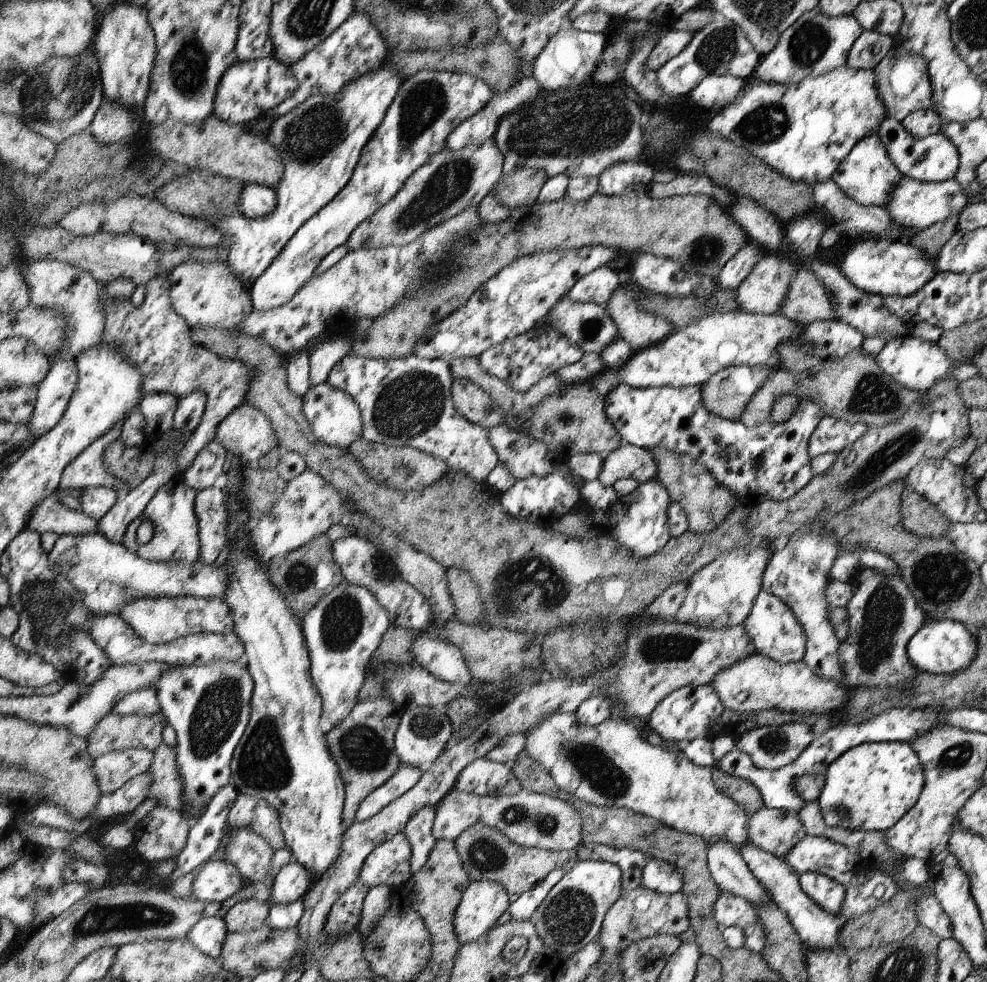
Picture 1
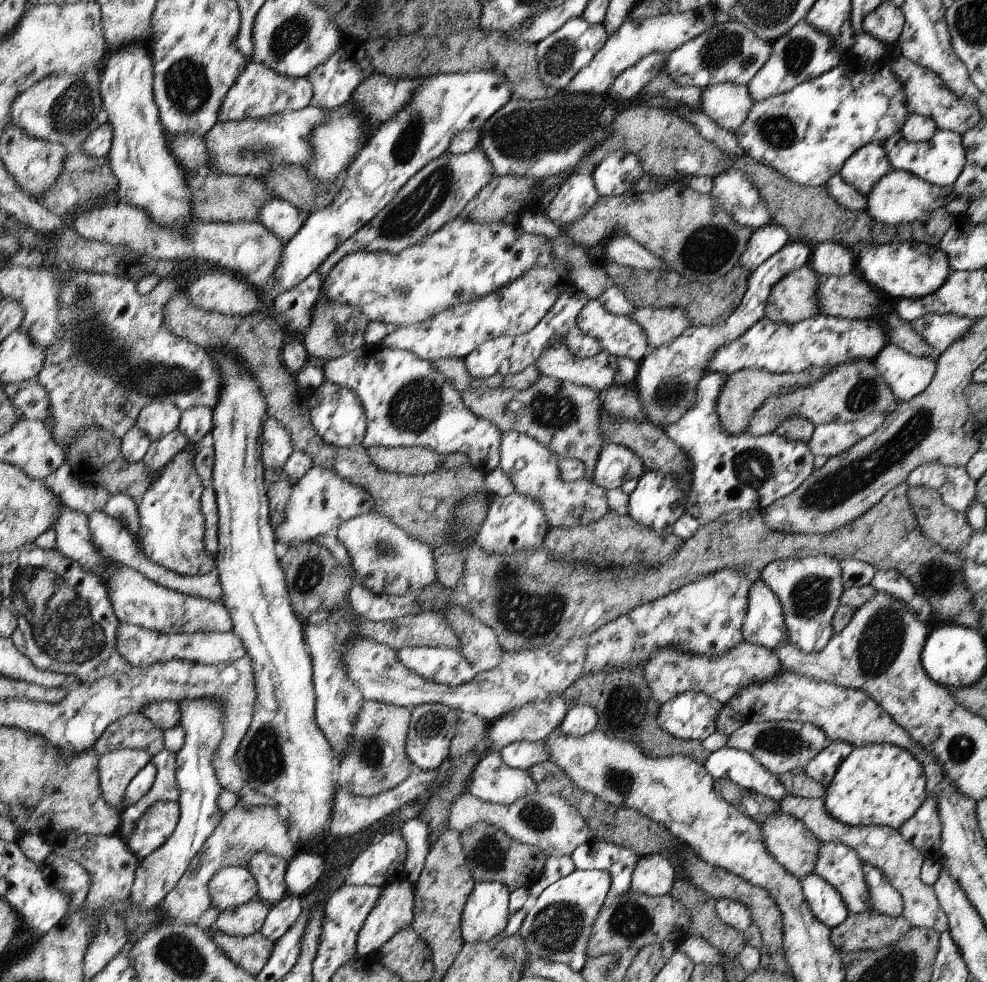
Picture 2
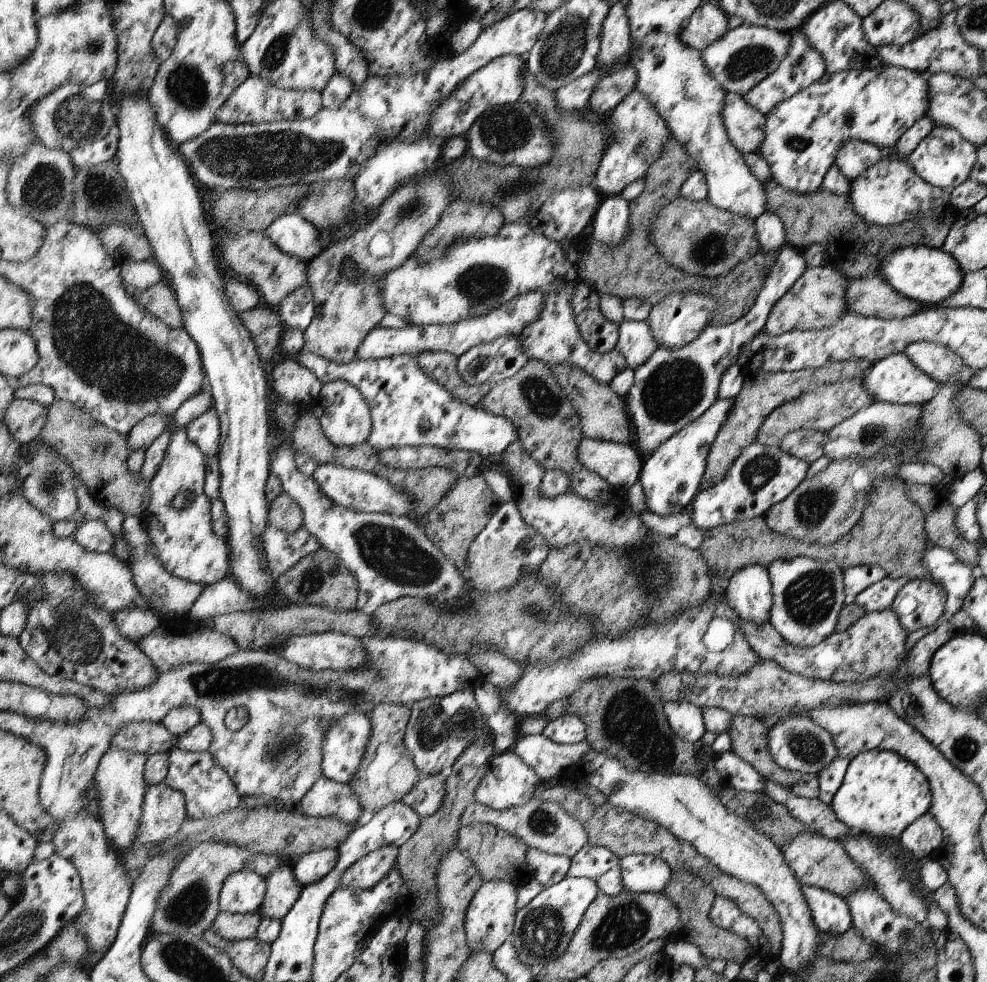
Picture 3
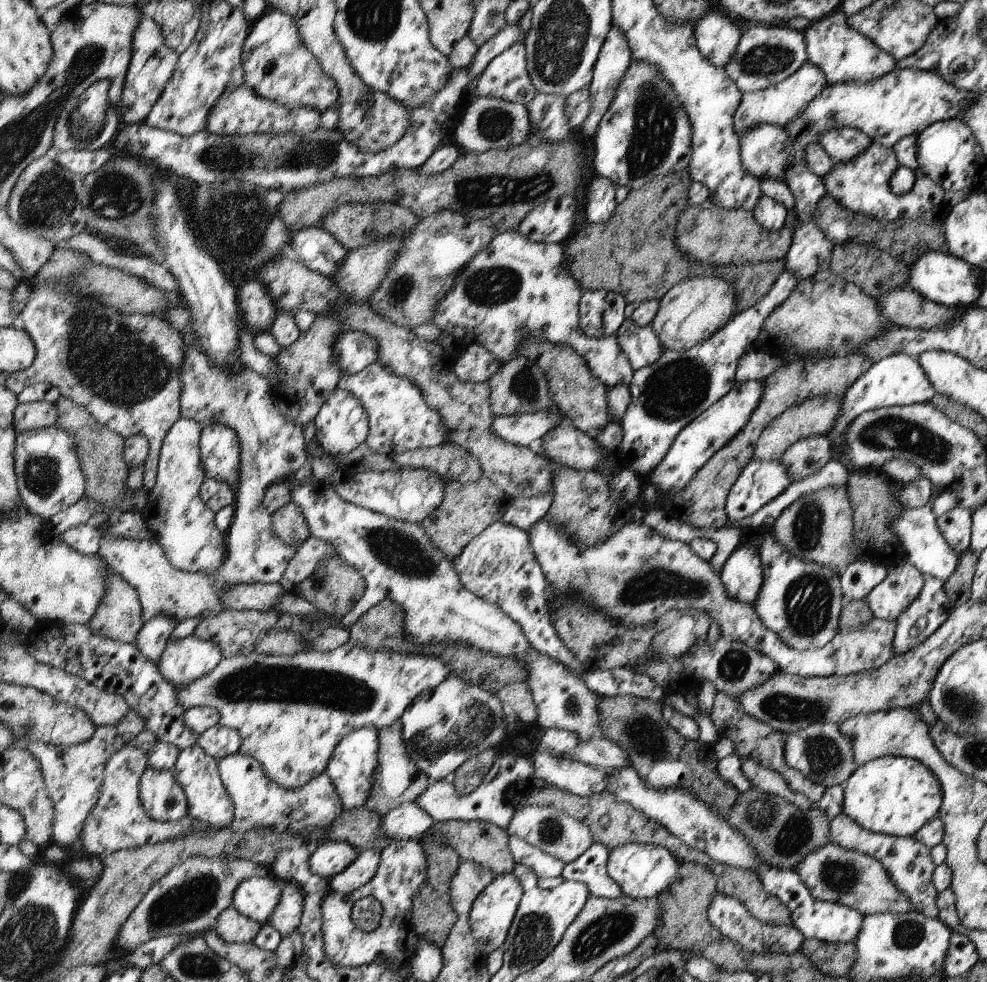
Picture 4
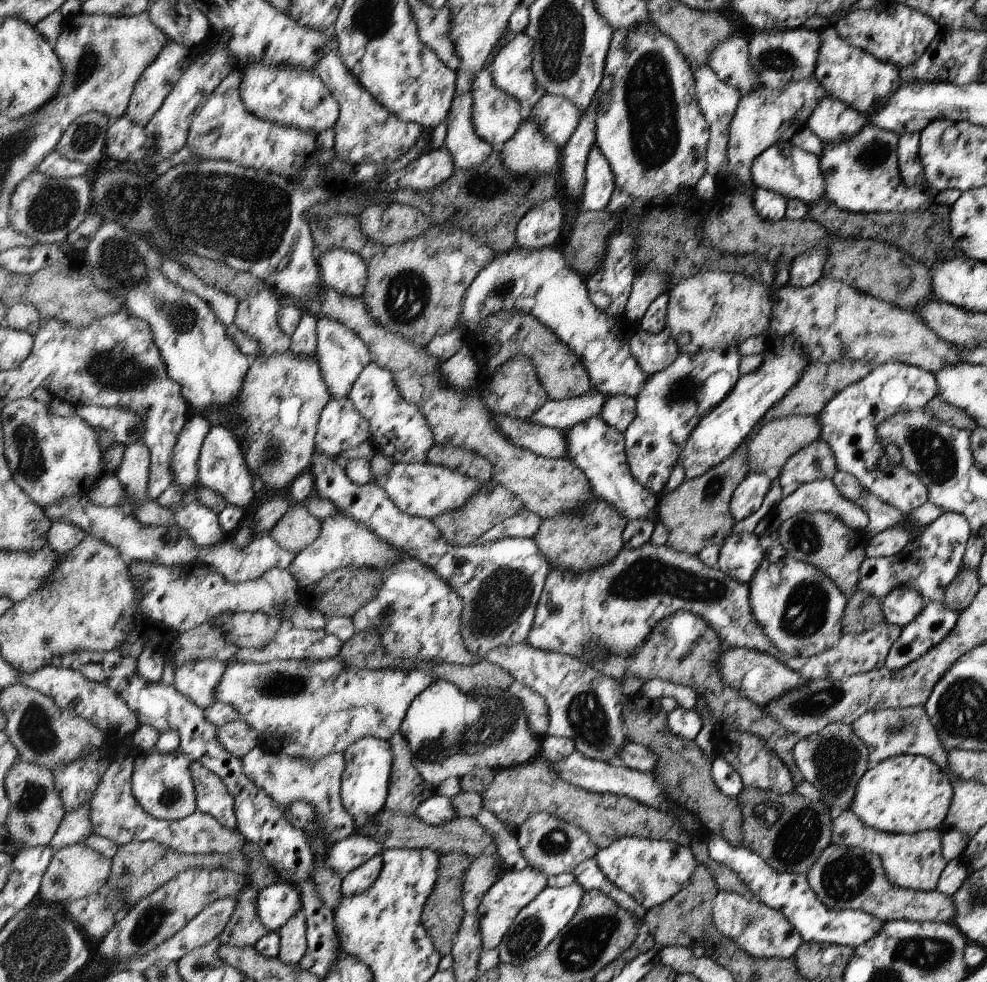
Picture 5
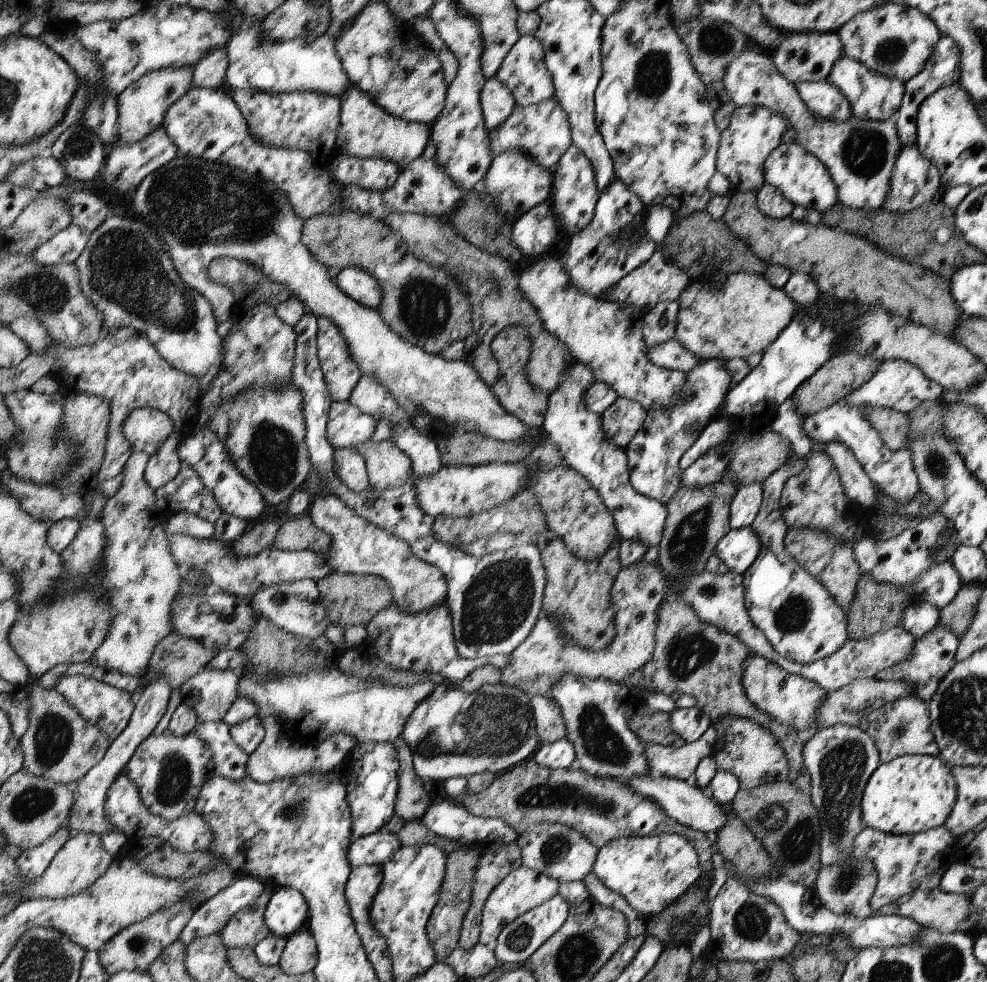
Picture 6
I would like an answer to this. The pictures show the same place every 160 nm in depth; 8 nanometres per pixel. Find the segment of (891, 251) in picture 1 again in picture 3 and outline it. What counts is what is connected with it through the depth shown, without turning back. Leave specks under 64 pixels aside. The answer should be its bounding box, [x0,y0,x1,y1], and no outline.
[877,245,966,307]

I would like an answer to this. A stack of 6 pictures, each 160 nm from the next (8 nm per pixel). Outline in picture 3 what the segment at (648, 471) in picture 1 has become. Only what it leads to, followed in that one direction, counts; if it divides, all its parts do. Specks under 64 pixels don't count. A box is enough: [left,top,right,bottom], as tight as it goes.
[577,437,644,492]

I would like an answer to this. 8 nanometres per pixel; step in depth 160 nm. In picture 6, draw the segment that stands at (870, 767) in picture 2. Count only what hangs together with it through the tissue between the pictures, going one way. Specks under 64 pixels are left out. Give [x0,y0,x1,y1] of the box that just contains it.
[863,755,956,835]

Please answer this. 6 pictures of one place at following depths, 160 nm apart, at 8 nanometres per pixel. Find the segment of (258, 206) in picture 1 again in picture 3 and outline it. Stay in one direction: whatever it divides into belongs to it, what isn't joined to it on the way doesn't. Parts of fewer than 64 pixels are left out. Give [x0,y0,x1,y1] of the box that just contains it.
[265,212,325,263]

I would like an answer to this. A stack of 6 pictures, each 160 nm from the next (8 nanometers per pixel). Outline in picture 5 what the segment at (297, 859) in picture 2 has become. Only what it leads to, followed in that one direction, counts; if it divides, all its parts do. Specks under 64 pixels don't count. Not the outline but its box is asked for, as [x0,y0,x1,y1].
[325,832,384,877]

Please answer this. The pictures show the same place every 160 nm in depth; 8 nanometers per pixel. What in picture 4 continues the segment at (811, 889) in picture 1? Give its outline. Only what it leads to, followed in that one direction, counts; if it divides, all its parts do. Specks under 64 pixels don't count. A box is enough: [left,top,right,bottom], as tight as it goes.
[755,865,864,943]

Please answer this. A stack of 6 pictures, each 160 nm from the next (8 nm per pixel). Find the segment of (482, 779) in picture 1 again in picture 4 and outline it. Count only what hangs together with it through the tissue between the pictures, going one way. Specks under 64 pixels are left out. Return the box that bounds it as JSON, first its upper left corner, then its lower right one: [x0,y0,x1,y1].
[416,752,533,830]

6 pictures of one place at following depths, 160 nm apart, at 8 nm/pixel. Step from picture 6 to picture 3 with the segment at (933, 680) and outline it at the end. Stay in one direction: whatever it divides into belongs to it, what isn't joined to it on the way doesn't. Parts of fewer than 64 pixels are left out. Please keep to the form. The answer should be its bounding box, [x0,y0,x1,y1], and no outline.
[889,579,947,634]

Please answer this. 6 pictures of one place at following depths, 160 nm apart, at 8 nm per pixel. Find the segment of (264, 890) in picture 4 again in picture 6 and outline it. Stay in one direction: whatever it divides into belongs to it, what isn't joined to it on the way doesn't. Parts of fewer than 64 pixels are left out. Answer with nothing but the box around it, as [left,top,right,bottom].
[266,886,310,939]

